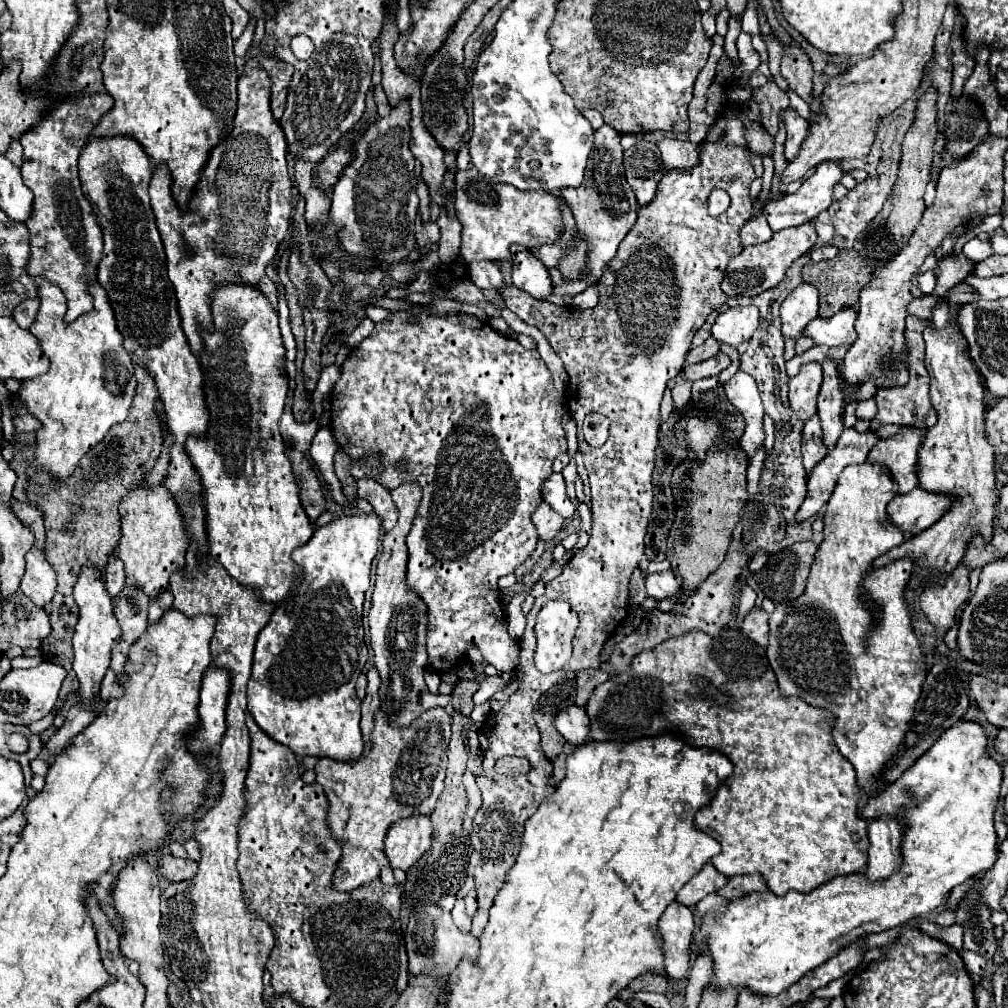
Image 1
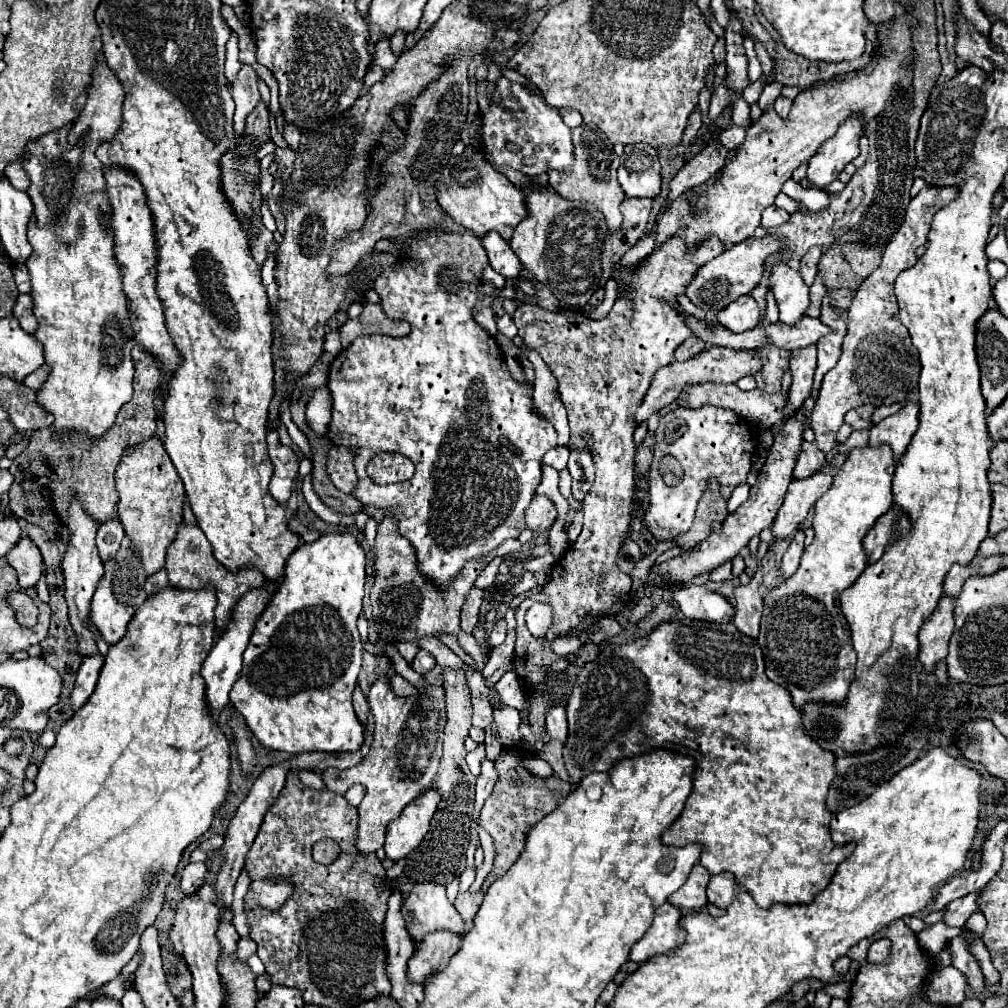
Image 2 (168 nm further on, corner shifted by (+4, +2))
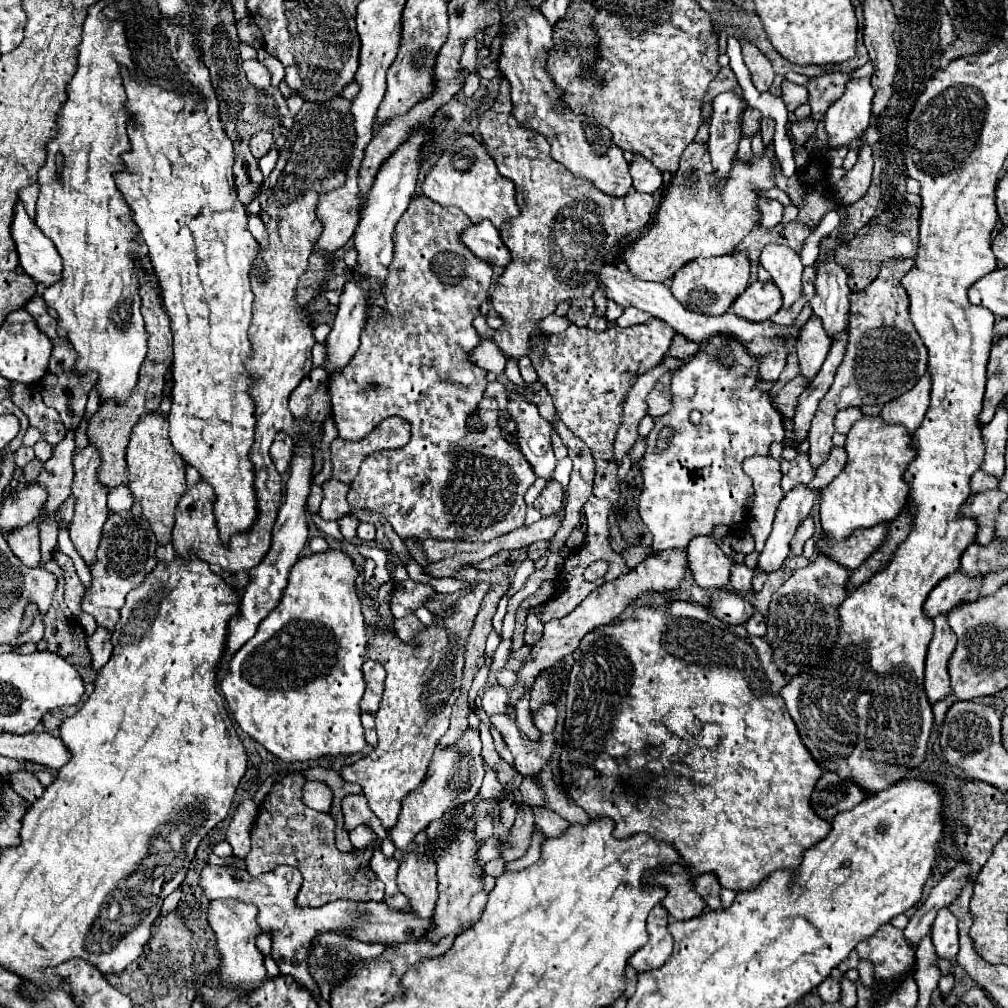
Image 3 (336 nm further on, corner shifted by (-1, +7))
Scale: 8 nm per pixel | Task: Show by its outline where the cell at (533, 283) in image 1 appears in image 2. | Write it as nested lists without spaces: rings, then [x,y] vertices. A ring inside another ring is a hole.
[[[487,233],[483,239],[481,239],[483,247],[485,247],[485,253],[489,257],[489,265],[499,273],[503,275],[505,279],[515,279],[519,273],[521,273],[521,265],[515,257],[515,253],[509,249],[507,241],[497,233]]]

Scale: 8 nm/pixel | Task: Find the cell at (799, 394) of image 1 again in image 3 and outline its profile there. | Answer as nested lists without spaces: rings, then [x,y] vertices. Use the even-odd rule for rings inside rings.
[[[810,316],[810,320],[804,324],[802,336],[796,340],[796,350],[800,360],[800,374],[812,380],[820,372],[830,350],[830,338],[826,338],[818,316]]]

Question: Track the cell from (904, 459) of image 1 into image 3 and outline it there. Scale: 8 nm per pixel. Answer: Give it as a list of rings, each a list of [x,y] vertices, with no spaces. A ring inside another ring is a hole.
[[[926,374],[918,380],[918,384],[912,390],[888,402],[882,408],[880,418],[886,424],[904,426],[910,434],[914,434],[922,424],[922,418],[928,410],[928,402],[930,402],[930,376]]]

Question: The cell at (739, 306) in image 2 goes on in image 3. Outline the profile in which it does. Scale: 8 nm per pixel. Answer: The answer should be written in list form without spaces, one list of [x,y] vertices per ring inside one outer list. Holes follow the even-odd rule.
[[[754,282],[750,284],[730,306],[730,310],[750,322],[762,322],[772,318],[782,308],[782,294],[774,284]]]

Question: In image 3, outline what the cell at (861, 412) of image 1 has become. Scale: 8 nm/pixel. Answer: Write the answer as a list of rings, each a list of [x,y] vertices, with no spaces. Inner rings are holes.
[[[852,406],[852,408],[846,408],[842,412],[838,412],[836,420],[834,420],[834,426],[836,426],[836,432],[840,434],[848,434],[854,426],[854,422],[858,422],[862,418],[862,410],[858,406]]]

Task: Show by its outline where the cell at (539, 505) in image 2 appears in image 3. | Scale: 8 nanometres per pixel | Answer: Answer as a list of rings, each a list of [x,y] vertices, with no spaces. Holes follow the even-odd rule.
[[[550,480],[540,492],[540,496],[534,500],[534,508],[540,510],[542,516],[556,516],[562,510],[562,502],[564,502],[564,488],[556,480]]]

